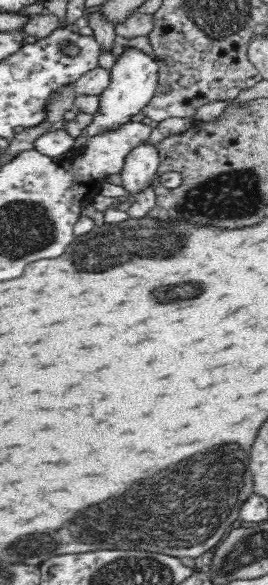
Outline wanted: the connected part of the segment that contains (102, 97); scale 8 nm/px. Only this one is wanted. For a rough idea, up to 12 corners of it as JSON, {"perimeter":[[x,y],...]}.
{"perimeter":[[126,46],[82,137],[130,122],[154,97],[159,63]]}

